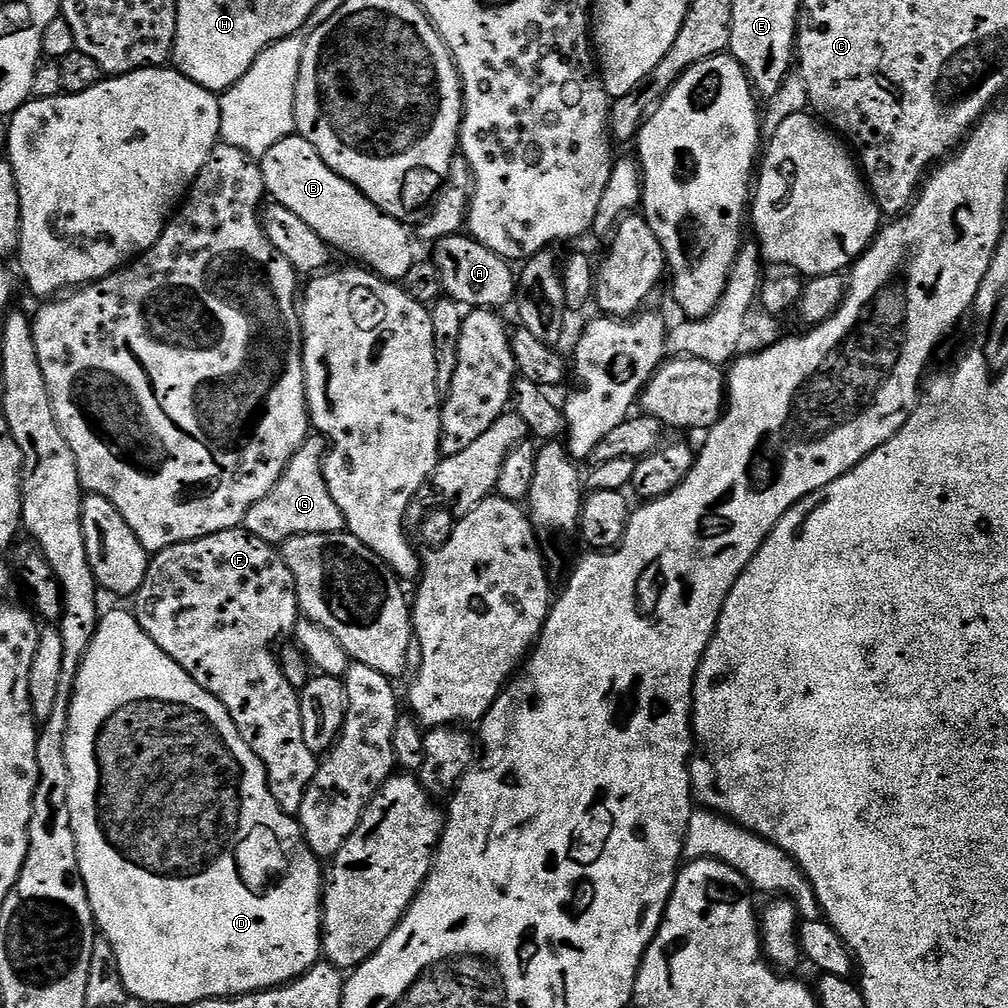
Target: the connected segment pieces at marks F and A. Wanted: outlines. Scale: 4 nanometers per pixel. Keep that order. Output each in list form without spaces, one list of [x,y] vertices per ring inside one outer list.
[[[243,527],[231,528],[213,536],[203,536],[200,540],[191,540],[186,544],[175,544],[166,550],[155,553],[149,559],[148,573],[144,579],[144,585],[140,587],[134,603],[136,603],[134,615],[136,621],[142,626],[142,630],[146,630],[146,634],[150,634],[150,638],[154,638],[156,645],[170,658],[174,658],[174,662],[178,662],[178,666],[182,666],[182,670],[186,670],[186,674],[190,674],[190,678],[194,678],[194,682],[198,682],[198,686],[202,686],[210,694],[214,694],[214,698],[218,698],[218,702],[222,702],[222,706],[226,706],[230,718],[234,718],[234,726],[238,726],[238,730],[250,746],[250,750],[254,750],[257,758],[264,763],[264,769],[268,772],[268,785],[280,809],[289,814],[299,813],[304,802],[304,796],[307,795],[316,777],[318,756],[317,753],[310,750],[310,746],[306,746],[306,738],[302,730],[300,693],[286,678],[281,657],[272,653],[276,639],[283,632],[291,633],[295,629],[296,621],[301,619],[302,616],[300,599],[296,597],[294,574],[290,574],[290,566],[286,566],[283,555],[273,545],[267,544],[265,540],[254,534],[250,534]]]
[[[456,233],[435,243],[432,261],[439,272],[443,295],[462,308],[503,309],[515,299],[518,280],[511,263],[482,246],[471,235]]]

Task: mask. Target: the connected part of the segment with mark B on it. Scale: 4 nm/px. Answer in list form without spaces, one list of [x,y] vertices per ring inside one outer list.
[[[298,134],[290,135],[272,146],[260,158],[260,165],[267,195],[297,214],[331,249],[340,250],[384,280],[405,281],[418,260],[407,225],[390,218],[351,182],[334,174],[310,142]]]

